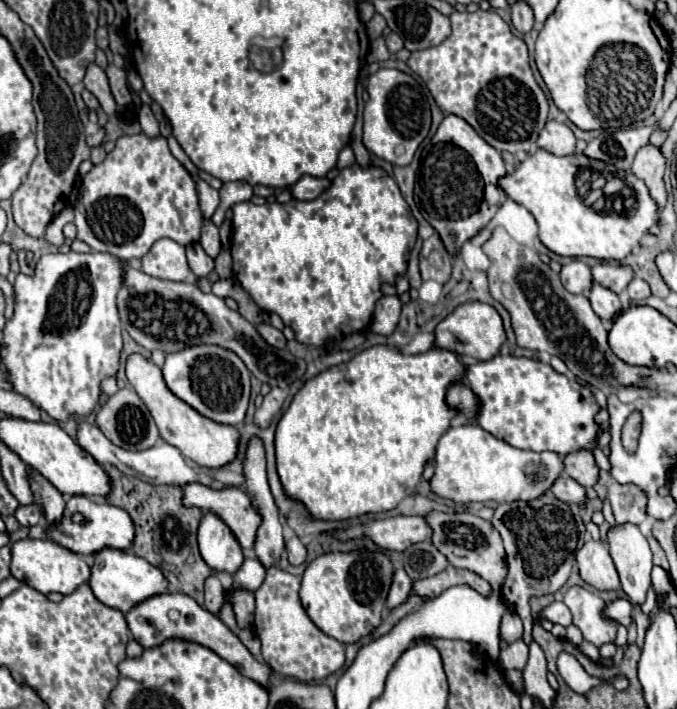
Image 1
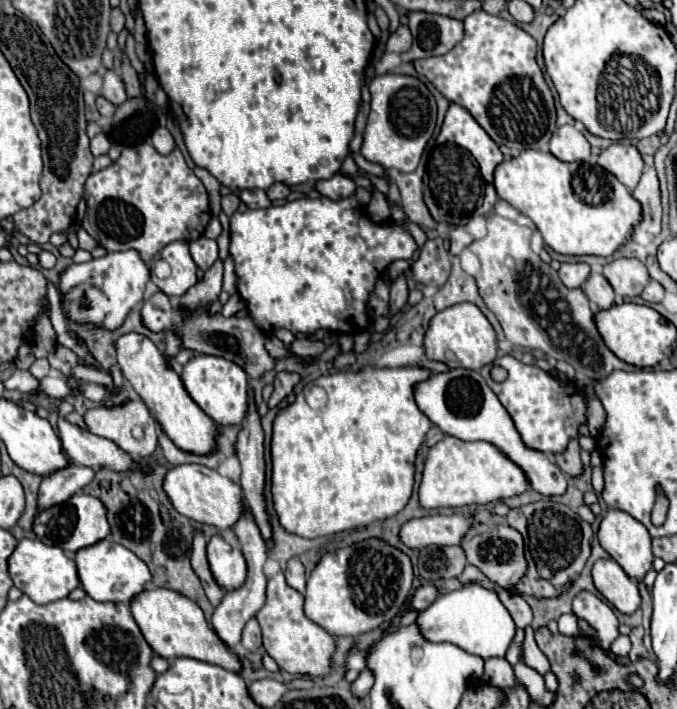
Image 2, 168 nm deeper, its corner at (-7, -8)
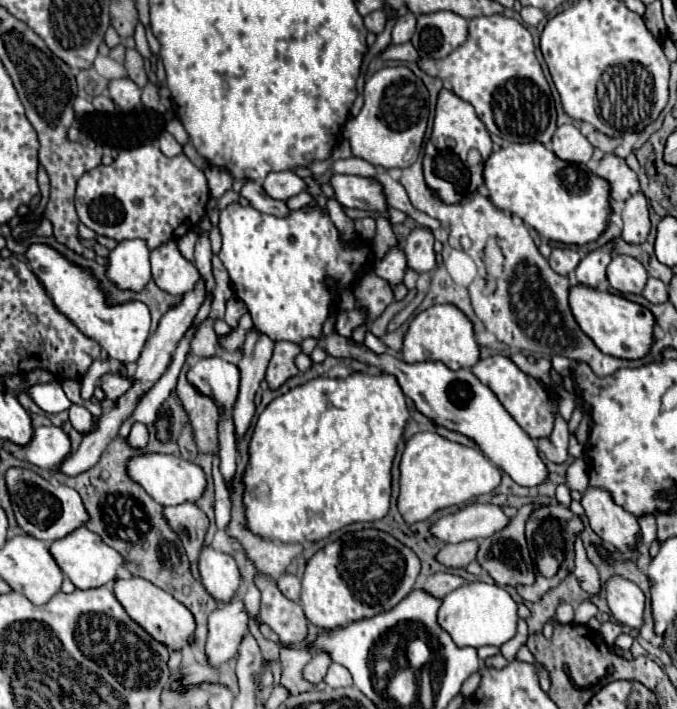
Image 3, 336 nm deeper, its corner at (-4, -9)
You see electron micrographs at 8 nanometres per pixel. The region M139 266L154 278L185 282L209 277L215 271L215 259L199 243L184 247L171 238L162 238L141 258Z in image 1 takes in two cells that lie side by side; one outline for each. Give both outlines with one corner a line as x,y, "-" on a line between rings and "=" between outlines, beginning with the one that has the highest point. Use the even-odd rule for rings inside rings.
162,238
152,245
152,249
141,258
141,270
154,278
185,282
192,281
185,247
171,238
=
191,244
185,250
192,278
206,278
215,271
215,259
206,254
201,244

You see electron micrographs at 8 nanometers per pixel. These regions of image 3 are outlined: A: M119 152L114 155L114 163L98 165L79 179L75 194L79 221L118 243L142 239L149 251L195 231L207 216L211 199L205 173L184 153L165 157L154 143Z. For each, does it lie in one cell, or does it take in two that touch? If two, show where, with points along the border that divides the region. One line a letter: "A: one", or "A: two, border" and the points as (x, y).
A: one

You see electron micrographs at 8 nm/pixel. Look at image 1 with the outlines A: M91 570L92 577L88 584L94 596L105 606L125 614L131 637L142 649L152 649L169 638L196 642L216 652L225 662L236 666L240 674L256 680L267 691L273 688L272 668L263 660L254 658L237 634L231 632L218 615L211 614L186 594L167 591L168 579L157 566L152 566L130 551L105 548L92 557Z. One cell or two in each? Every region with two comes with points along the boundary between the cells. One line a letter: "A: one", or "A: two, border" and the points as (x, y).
A: two, border (166, 591), (144, 599), (125, 614)

